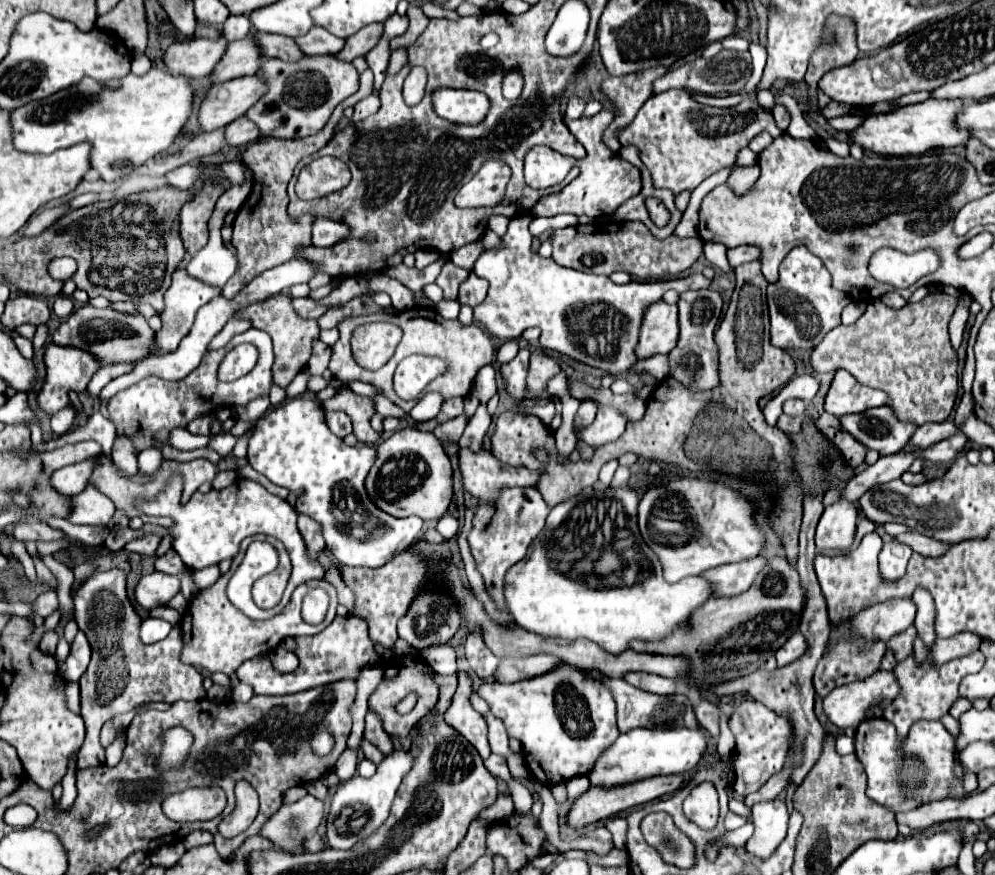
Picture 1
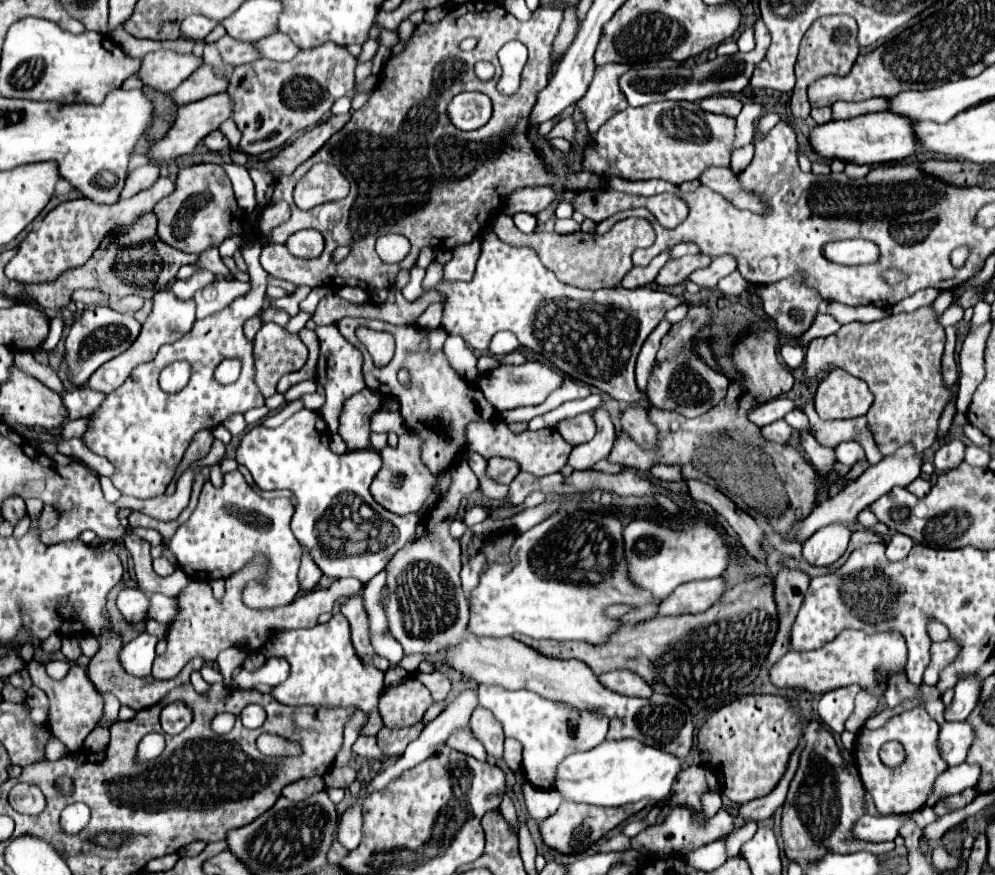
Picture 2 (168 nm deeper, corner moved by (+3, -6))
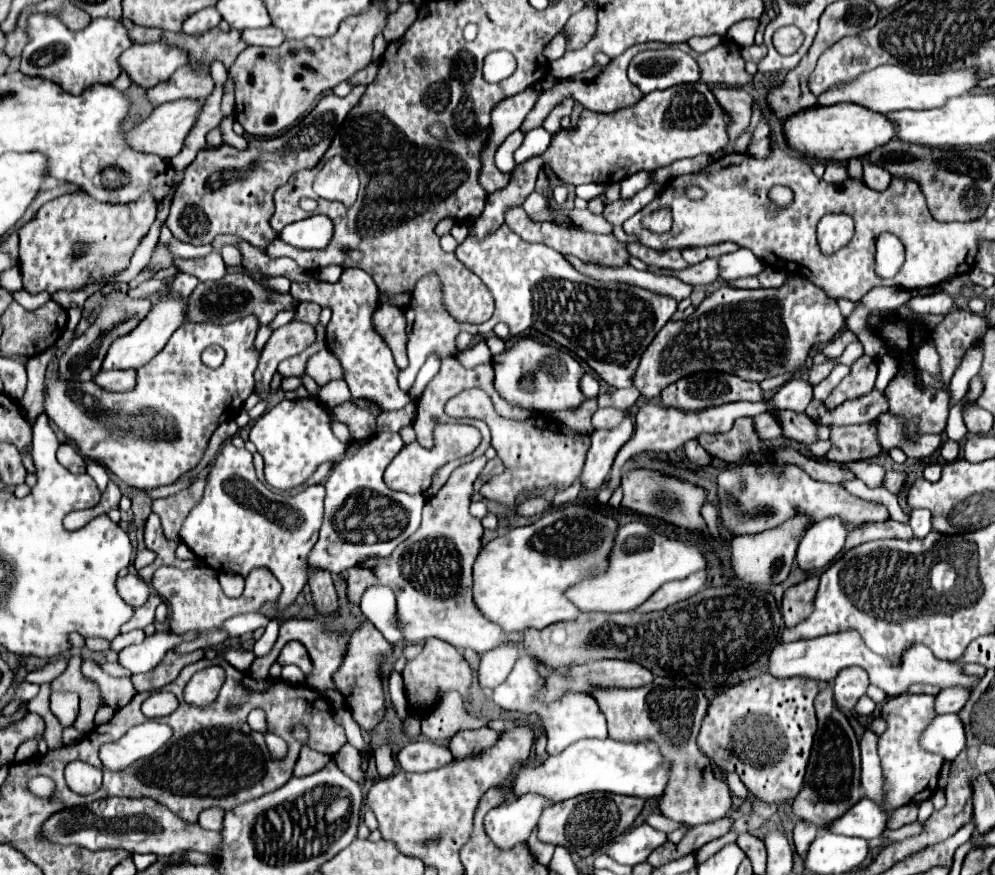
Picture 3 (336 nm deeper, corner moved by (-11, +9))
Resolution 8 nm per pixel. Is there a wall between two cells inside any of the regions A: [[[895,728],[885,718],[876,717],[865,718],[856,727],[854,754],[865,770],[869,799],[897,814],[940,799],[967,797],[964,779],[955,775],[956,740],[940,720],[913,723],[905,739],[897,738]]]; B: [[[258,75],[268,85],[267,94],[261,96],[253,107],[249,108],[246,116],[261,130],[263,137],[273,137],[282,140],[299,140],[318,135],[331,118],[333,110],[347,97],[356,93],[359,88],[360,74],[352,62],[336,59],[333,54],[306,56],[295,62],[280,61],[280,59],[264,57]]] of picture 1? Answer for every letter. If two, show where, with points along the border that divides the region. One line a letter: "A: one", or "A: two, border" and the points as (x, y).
A: one
B: one

